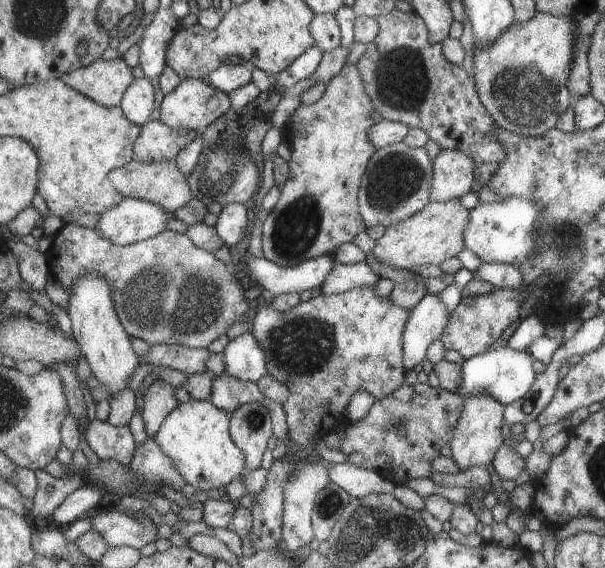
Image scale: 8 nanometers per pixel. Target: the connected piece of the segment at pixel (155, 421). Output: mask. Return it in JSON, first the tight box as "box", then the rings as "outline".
{"box":[143,379,179,437],"outline":[[[156,379],[144,392],[143,424],[146,434],[154,437],[167,415],[179,404],[174,394],[175,387]]]}

